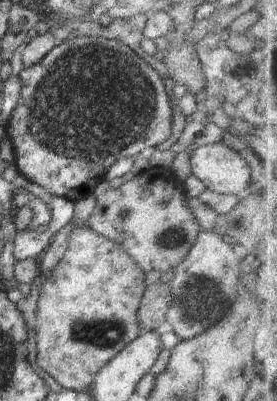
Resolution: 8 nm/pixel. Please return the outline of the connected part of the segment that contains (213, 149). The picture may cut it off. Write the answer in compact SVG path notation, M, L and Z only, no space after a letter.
M221 143L201 145L192 151L191 172L211 192L241 195L250 181L250 166L232 148Z

